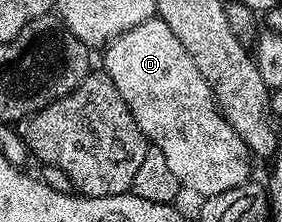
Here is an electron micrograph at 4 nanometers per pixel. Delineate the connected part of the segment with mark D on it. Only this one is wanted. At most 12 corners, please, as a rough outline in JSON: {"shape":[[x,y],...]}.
{"shape":[[160,19],[103,71],[182,190],[246,184],[249,148]]}

